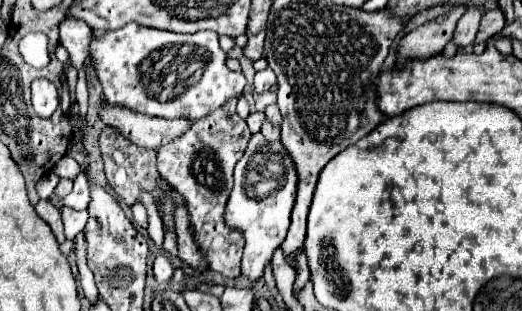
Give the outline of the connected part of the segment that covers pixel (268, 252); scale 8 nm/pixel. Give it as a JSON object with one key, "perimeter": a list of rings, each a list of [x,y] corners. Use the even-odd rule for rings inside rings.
{"perimeter":[[[252,134],[244,156],[238,160],[234,170],[234,190],[226,204],[226,224],[232,228],[240,228],[246,238],[244,258],[242,258],[242,274],[256,284],[264,268],[270,264],[274,250],[284,242],[290,212],[296,200],[296,166],[284,146],[280,142],[268,142],[264,136]]]}

